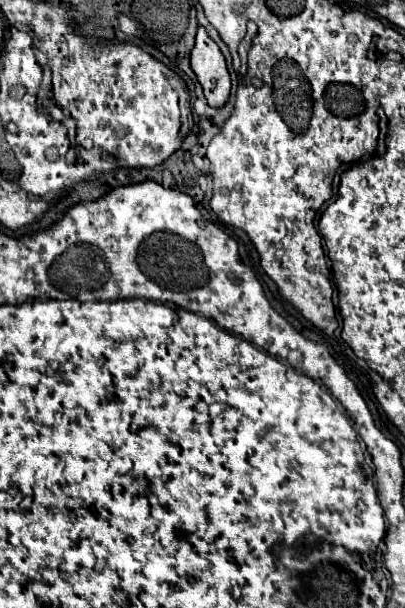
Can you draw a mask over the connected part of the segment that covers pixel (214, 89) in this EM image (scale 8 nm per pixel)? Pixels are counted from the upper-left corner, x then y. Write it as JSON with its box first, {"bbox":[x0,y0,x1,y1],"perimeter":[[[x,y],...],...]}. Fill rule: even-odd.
{"bbox":[191,27,231,107],"perimeter":[[[199,27],[197,31],[197,41],[191,51],[191,67],[205,91],[207,103],[211,107],[225,105],[231,91],[231,77],[223,53],[207,35],[205,27]]]}

